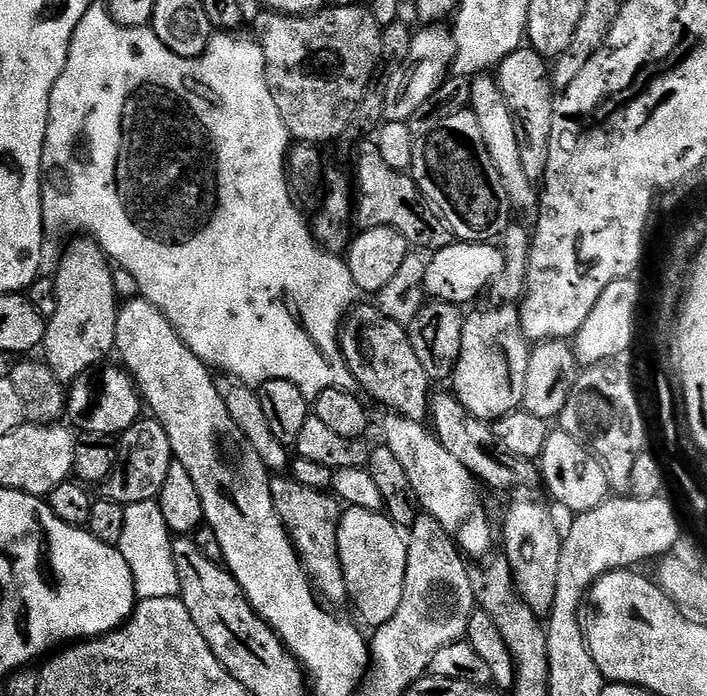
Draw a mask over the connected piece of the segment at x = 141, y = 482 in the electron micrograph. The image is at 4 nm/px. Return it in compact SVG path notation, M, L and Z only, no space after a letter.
M151 418L141 419L131 428L121 432L115 441L112 470L110 479L107 481L107 484L109 483L107 499L121 506L156 500L160 495L160 487L164 484L169 467L168 439L160 424Z

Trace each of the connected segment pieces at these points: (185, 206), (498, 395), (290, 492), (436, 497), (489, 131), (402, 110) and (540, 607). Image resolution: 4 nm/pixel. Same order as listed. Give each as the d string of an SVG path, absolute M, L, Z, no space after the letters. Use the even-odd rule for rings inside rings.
M89 7L82 14L76 29L72 31L72 41L70 42L70 50L65 58L59 72L56 73L55 80L52 81L52 89L48 94L48 124L44 130L44 142L42 147L42 160L45 165L52 164L52 168L56 172L60 172L60 176L64 180L68 180L68 212L72 215L72 220L80 228L85 228L87 235L99 244L105 256L113 265L130 270L130 274L134 278L139 295L143 299L149 300L152 306L157 309L168 319L170 326L182 338L182 342L190 349L203 364L209 369L221 368L221 373L227 374L231 379L238 380L242 384L249 386L259 386L270 382L271 380L285 380L294 386L298 386L298 390L302 390L302 394L309 398L321 396L326 390L331 388L346 388L349 390L357 387L357 382L350 374L350 370L346 366L346 358L340 349L340 330L342 321L345 319L346 313L353 307L354 301L358 296L358 289L354 278L348 269L347 259L341 258L339 255L333 254L325 250L314 239L314 233L307 219L300 217L298 209L292 205L292 196L288 193L288 180L286 175L286 157L290 151L290 137L283 120L275 110L274 100L267 85L264 82L264 73L261 65L258 63L257 49L254 47L251 39L235 40L232 34L216 34L208 41L206 50L201 56L176 56L166 46L162 46L162 42L158 42L158 38L152 33L151 27L141 26L139 28L125 28L123 24L117 24L103 7Z
M496 306L485 312L476 312L469 315L464 321L462 336L462 354L456 363L456 370L450 377L450 388L454 395L479 420L485 422L499 422L511 412L517 411L526 398L526 382L530 374L530 358L533 345L520 321L520 309L516 306Z
M284 474L270 479L270 498L289 538L292 539L293 547L296 548L296 557L312 587L316 589L319 599L328 606L336 606L332 604L340 604L343 600L345 603L349 599L348 587L344 581L336 545L336 526L342 515L341 501L327 491L302 486L297 480Z
M388 414L384 420L383 443L394 454L394 458L402 462L402 470L406 470L406 478L410 478L410 486L416 499L420 501L421 509L433 516L452 535L467 557L487 557L493 551L492 520L484 509L483 498L480 497L481 485L470 474L470 470L466 470L466 466L462 466L458 458L450 455L446 446L442 446L419 420Z
M481 74L472 80L470 111L478 118L478 127L482 130L482 142L486 142L486 150L490 150L490 158L494 158L494 166L498 174L502 174L502 182L506 182L506 190L510 194L513 209L517 213L535 213L540 207L540 192L534 181L526 175L522 163L518 121L513 118L510 106L506 106L506 98L502 98L500 87L496 85L491 75Z
M424 26L421 29L420 33L417 31L413 35L410 50L393 67L397 68L393 70L388 84L383 85L383 119L389 124L407 122L414 110L418 110L418 106L422 106L422 102L426 102L426 98L430 98L430 94L434 94L434 90L438 90L449 79L452 58L456 53L456 44L452 40L453 29L448 26Z
M520 494L520 497L508 508L508 518L504 522L503 553L510 562L510 568L516 578L516 589L520 596L534 610L538 617L547 617L554 606L554 594L558 590L558 558L562 558L562 528L556 525L552 512L540 500L531 500L531 495Z

